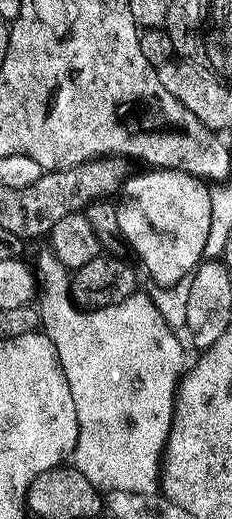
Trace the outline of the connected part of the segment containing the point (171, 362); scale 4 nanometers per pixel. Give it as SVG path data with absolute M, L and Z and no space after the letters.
M44 253L37 259L36 270L45 274L45 284L41 283L39 294L35 299L35 310L39 316L40 330L45 330L47 338L53 342L51 347L52 354L57 356L57 362L61 371L65 374L65 384L69 387L71 401L74 405L74 415L77 418L77 443L73 446L71 452L72 466L83 473L83 477L87 477L87 481L97 489L110 491L126 491L127 493L143 493L144 495L152 495L159 487L159 468L163 458L163 450L165 447L165 438L169 435L169 420L173 415L173 401L179 378L183 373L181 367L181 343L177 340L178 332L173 330L163 321L163 317L159 315L159 310L149 299L145 293L134 293L126 297L122 303L116 303L114 307L94 307L92 309L82 309L73 301L72 295L69 294L70 272L52 253Z

